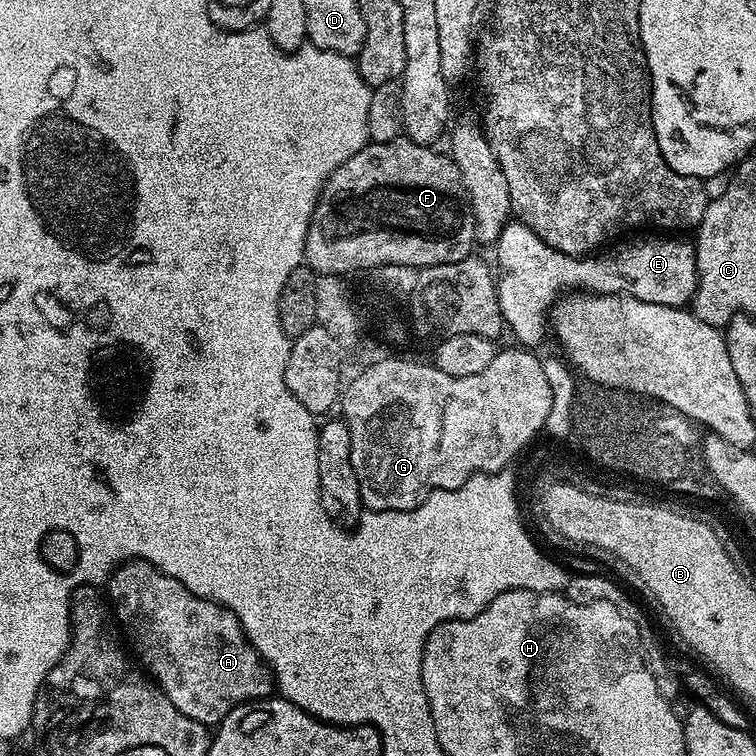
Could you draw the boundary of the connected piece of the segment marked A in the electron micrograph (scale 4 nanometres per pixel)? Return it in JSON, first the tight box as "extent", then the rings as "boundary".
{"extent":[106,560,274,726],"boundary":[[[130,560],[126,564],[121,564],[106,581],[106,596],[110,601],[112,611],[115,613],[119,626],[126,637],[127,643],[130,645],[131,651],[134,653],[135,659],[146,669],[148,676],[155,681],[157,687],[166,694],[166,698],[170,700],[186,717],[192,718],[195,722],[204,723],[207,726],[215,726],[219,724],[222,718],[226,718],[226,714],[230,714],[230,710],[234,710],[234,706],[244,704],[248,700],[263,700],[265,696],[271,696],[274,692],[274,673],[263,660],[260,659],[260,653],[253,648],[252,643],[244,636],[244,626],[240,619],[231,612],[229,608],[222,604],[216,604],[213,600],[203,600],[201,596],[195,596],[187,586],[182,582],[178,582],[172,576],[168,576],[162,569],[147,564],[145,560]]]}

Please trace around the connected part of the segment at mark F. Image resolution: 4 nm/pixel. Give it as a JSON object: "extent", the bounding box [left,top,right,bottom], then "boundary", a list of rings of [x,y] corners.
{"extent":[303,138,477,278],"boundary":[[[401,138],[377,144],[369,142],[358,154],[346,158],[338,170],[328,175],[316,200],[303,249],[307,267],[324,278],[348,278],[351,272],[364,272],[367,268],[377,270],[392,263],[433,268],[469,256],[472,244],[477,243],[472,202],[451,155],[444,153],[443,156],[436,150],[427,144]]]}

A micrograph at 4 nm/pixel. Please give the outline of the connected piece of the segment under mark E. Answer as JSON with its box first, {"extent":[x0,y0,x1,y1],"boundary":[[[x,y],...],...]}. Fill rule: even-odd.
{"extent":[494,222,698,346],"boundary":[[[509,222],[507,225],[505,225],[504,229],[502,230],[502,234],[496,239],[495,245],[494,245],[494,251],[496,251],[496,264],[495,267],[498,269],[498,275],[496,276],[496,297],[498,298],[498,306],[500,307],[500,312],[504,316],[504,323],[506,325],[507,331],[510,333],[513,332],[514,335],[516,335],[516,340],[518,343],[517,345],[520,346],[536,346],[532,344],[536,344],[539,342],[540,339],[544,336],[544,327],[547,329],[550,324],[550,313],[556,303],[557,300],[561,299],[565,294],[571,293],[573,290],[583,290],[586,292],[597,292],[598,295],[602,294],[620,294],[621,296],[633,296],[634,298],[638,298],[642,302],[654,302],[658,306],[674,306],[675,308],[682,308],[685,307],[691,301],[693,294],[696,292],[696,286],[698,283],[698,277],[696,274],[696,245],[693,243],[691,239],[688,240],[680,240],[684,238],[677,238],[675,235],[672,234],[652,234],[649,235],[652,236],[649,238],[649,240],[628,240],[625,242],[625,244],[617,243],[615,246],[617,248],[609,247],[607,250],[601,250],[591,256],[571,256],[570,254],[562,254],[558,250],[554,250],[554,246],[546,246],[546,242],[542,242],[542,238],[538,238],[538,234],[534,234],[534,230],[530,230],[530,226],[526,226],[525,224],[519,223],[519,222]]]}

